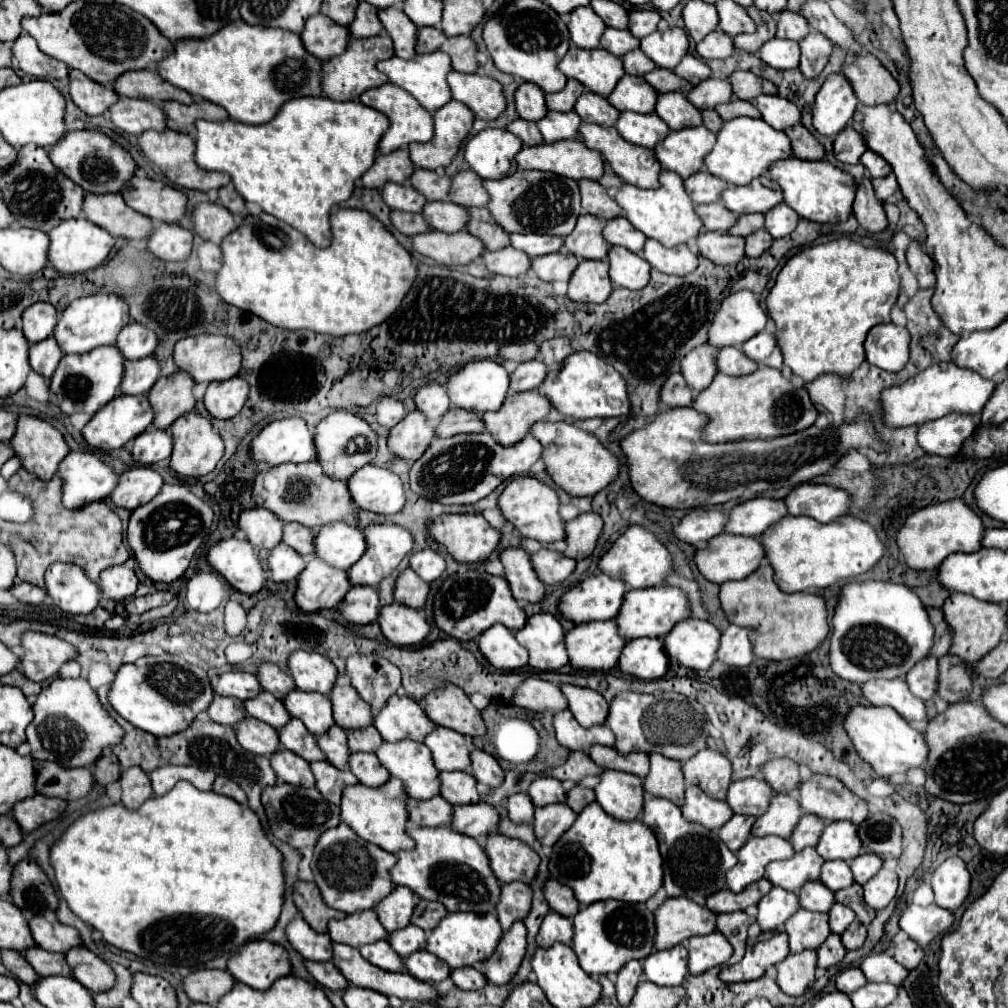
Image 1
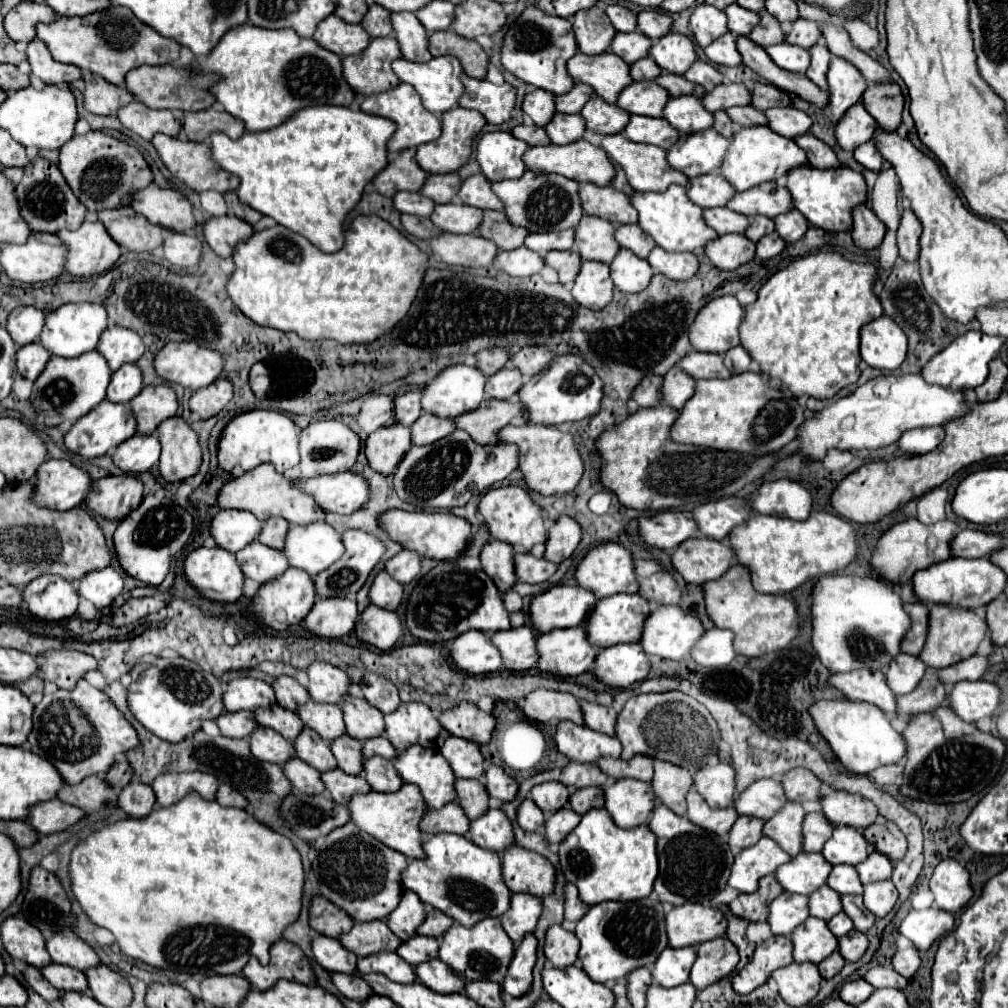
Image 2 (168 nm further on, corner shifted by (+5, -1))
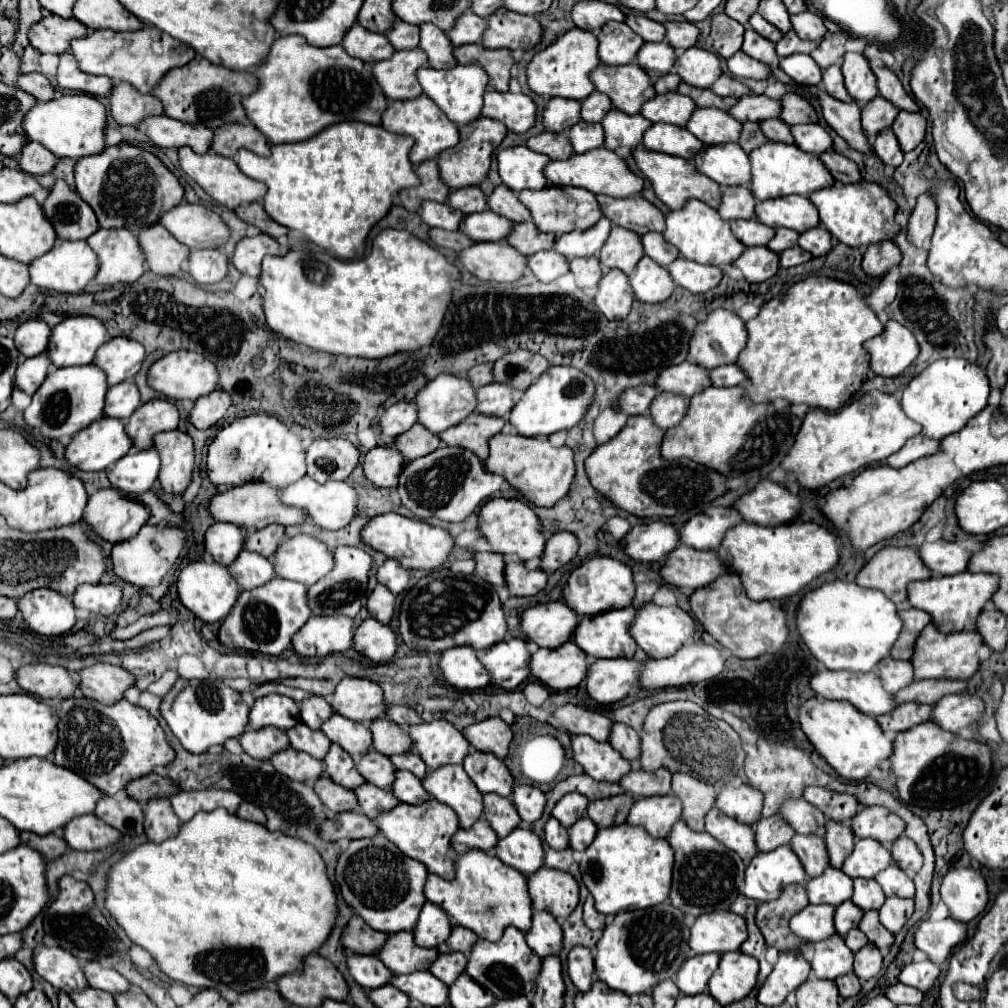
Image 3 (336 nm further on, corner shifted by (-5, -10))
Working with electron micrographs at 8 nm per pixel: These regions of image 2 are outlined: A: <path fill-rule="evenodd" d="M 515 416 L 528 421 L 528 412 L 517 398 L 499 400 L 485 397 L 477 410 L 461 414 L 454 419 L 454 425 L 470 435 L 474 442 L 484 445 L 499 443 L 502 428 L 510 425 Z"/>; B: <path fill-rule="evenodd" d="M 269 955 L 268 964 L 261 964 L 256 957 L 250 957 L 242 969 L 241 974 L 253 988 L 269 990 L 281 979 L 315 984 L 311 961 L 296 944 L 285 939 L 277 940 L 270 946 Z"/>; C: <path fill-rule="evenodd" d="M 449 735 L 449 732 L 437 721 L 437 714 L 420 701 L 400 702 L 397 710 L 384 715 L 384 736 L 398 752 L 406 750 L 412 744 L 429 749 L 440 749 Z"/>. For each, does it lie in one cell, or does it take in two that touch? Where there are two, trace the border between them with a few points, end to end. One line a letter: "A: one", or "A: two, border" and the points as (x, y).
A: one
B: one
C: one

